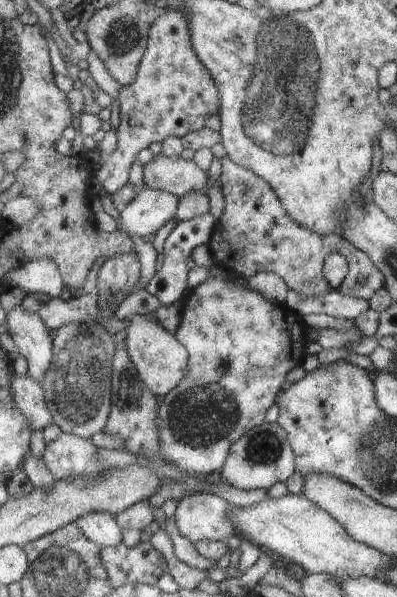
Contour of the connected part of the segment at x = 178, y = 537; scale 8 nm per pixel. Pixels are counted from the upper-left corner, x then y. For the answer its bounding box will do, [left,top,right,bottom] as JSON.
[166,515,217,571]

